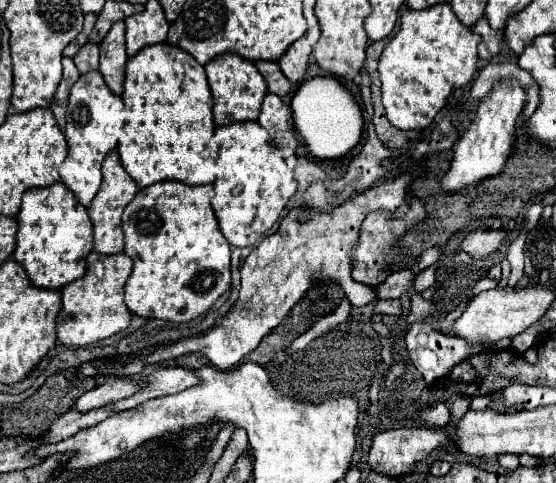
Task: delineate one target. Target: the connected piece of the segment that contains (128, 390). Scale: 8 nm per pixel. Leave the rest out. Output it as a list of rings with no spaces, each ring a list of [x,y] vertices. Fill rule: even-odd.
[[[114,379],[114,381],[106,381],[98,387],[94,387],[92,391],[88,391],[84,397],[80,397],[74,407],[78,411],[90,411],[96,407],[104,407],[112,401],[120,401],[124,397],[130,397],[134,391],[138,391],[144,383],[138,381],[134,383],[134,379]]]

